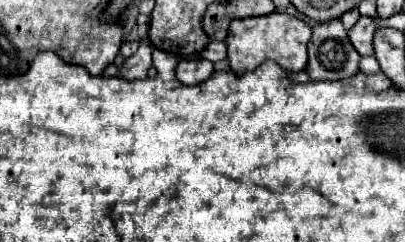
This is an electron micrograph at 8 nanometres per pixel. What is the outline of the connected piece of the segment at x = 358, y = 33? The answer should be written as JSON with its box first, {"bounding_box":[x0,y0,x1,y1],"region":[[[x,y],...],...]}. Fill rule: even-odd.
{"bounding_box":[348,16,386,56],"region":[[[362,16],[362,18],[356,22],[356,26],[348,32],[350,42],[354,44],[354,48],[356,48],[356,52],[358,52],[360,56],[372,56],[372,54],[374,54],[374,48],[372,48],[374,30],[376,30],[376,28],[382,28],[382,26],[386,26],[386,20]]]}

